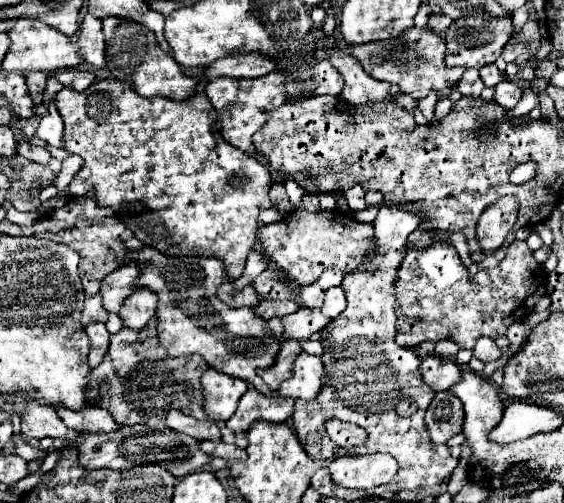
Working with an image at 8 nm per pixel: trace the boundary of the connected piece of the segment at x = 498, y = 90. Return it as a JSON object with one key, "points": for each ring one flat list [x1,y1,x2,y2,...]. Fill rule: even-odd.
{"points":[[508,79,494,85,494,101,504,109,512,109,520,101,520,97,522,97,522,89]]}

